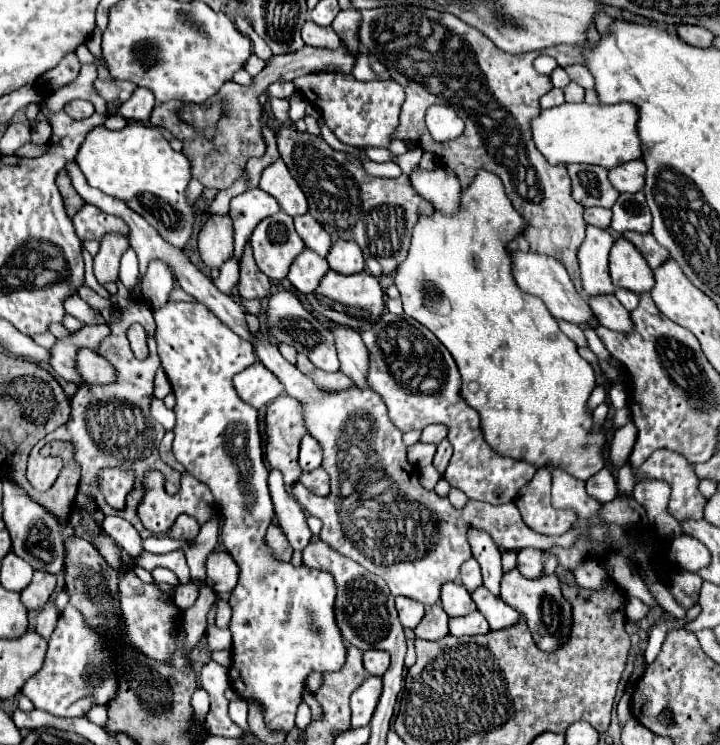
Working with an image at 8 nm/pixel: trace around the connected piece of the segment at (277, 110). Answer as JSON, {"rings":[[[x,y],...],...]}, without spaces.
{"rings":[[[268,92],[265,94],[270,97],[271,109],[275,118],[278,118],[281,123],[284,123],[289,119],[289,103],[286,100],[281,100],[271,96]]]}

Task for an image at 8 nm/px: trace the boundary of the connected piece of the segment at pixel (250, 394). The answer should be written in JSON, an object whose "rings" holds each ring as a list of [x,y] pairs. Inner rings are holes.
{"rings":[[[254,363],[254,365],[246,367],[242,373],[238,373],[234,377],[234,387],[236,387],[238,395],[256,409],[266,407],[278,395],[284,395],[282,383],[262,363]]]}

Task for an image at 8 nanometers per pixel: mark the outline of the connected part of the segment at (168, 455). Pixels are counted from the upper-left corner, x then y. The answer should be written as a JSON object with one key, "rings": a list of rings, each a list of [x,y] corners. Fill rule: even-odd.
{"rings":[[[168,431],[168,433],[164,435],[162,443],[160,443],[160,457],[162,457],[162,461],[164,461],[166,465],[170,465],[172,469],[176,469],[178,473],[184,473],[184,467],[182,467],[182,465],[174,459],[174,455],[172,455],[172,439],[174,439],[174,433]]]}

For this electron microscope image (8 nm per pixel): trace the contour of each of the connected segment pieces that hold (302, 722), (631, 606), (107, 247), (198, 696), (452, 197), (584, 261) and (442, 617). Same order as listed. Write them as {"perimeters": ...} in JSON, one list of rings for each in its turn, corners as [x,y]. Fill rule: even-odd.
{"perimeters":[[[[302,701],[302,703],[299,705],[296,717],[295,717],[295,724],[298,729],[306,729],[308,727],[308,723],[310,723],[312,720],[311,718],[311,710],[308,707],[308,705]]],[[[628,597],[628,603],[626,603],[626,615],[632,622],[638,622],[644,618],[649,612],[650,608],[642,603],[640,599],[636,597]]],[[[104,235],[100,241],[100,251],[94,257],[94,275],[98,283],[108,283],[118,279],[118,265],[122,253],[128,249],[126,235]]],[[[198,688],[191,699],[191,706],[194,710],[194,718],[197,723],[203,724],[209,712],[209,697],[206,691]]],[[[416,165],[410,173],[410,179],[412,179],[414,189],[426,201],[430,201],[438,211],[442,213],[458,211],[458,197],[460,197],[462,187],[454,171],[446,167],[438,167],[438,165],[432,171],[428,171]]],[[[586,227],[584,243],[578,249],[582,287],[588,295],[614,293],[614,285],[608,273],[608,253],[614,239],[610,231],[600,227]]],[[[434,605],[426,611],[418,627],[414,629],[416,637],[426,641],[438,641],[448,635],[448,615],[440,605]]]]}

